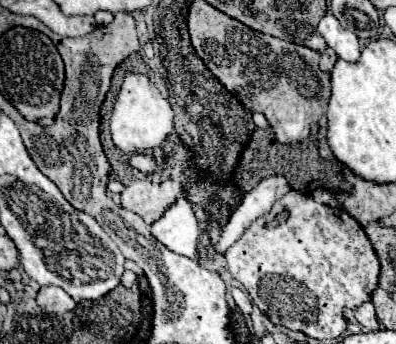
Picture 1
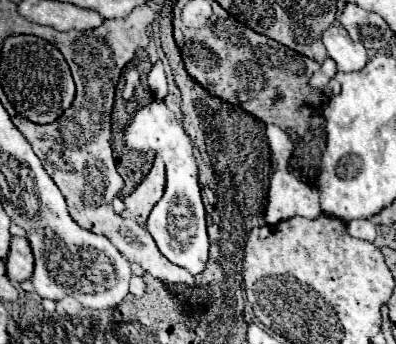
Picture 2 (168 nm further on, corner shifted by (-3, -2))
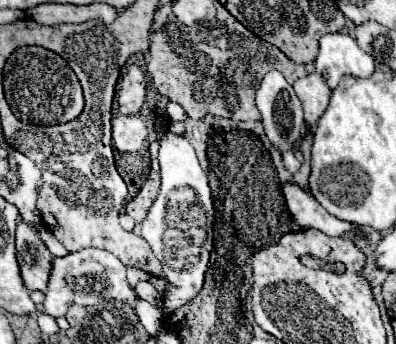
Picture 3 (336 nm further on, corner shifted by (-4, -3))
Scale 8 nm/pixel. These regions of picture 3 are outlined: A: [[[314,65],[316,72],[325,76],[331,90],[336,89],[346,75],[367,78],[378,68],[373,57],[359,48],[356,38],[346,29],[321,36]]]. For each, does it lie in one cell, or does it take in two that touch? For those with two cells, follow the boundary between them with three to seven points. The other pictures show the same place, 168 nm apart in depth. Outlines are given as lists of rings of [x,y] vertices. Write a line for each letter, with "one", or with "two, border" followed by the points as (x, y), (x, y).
A: one

